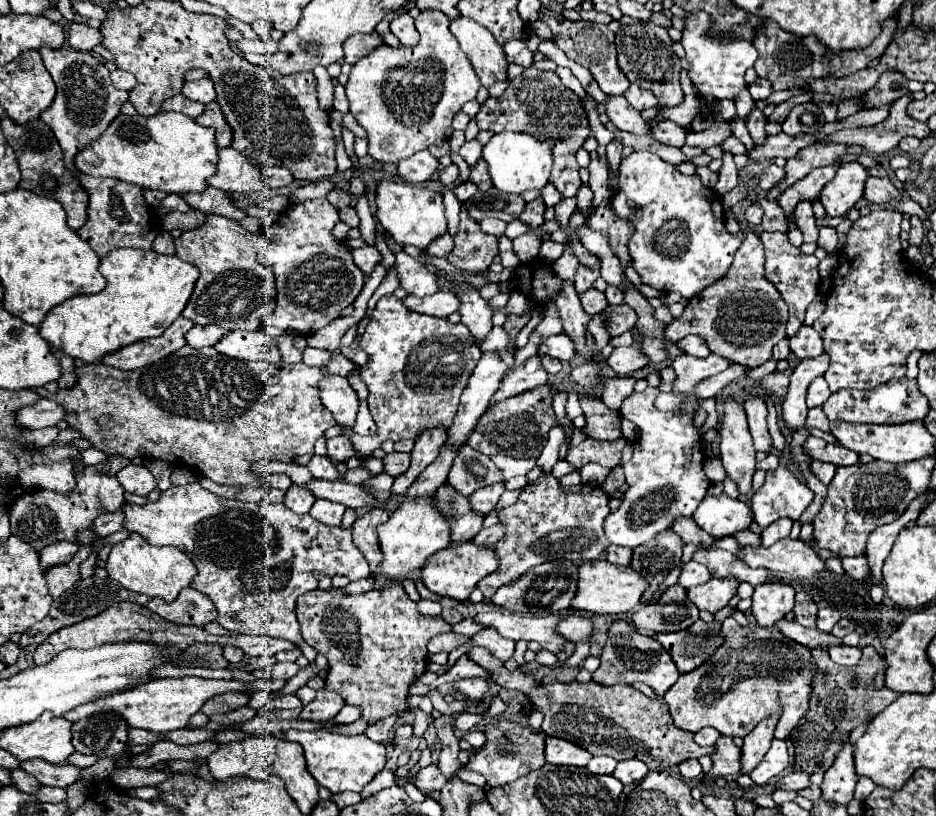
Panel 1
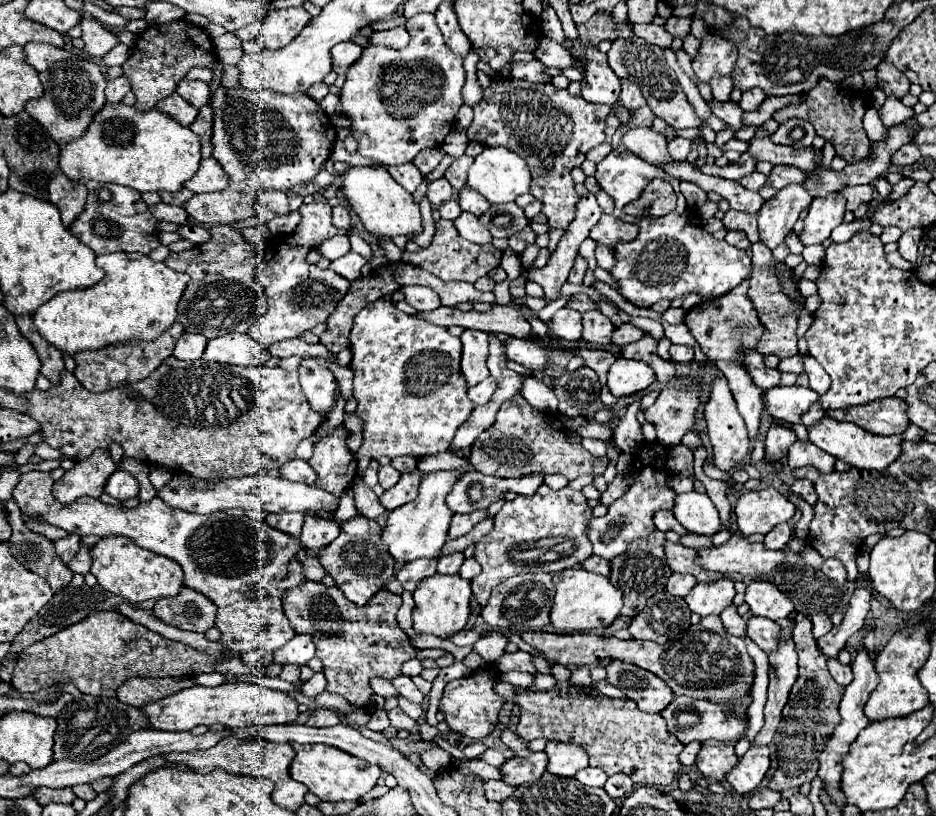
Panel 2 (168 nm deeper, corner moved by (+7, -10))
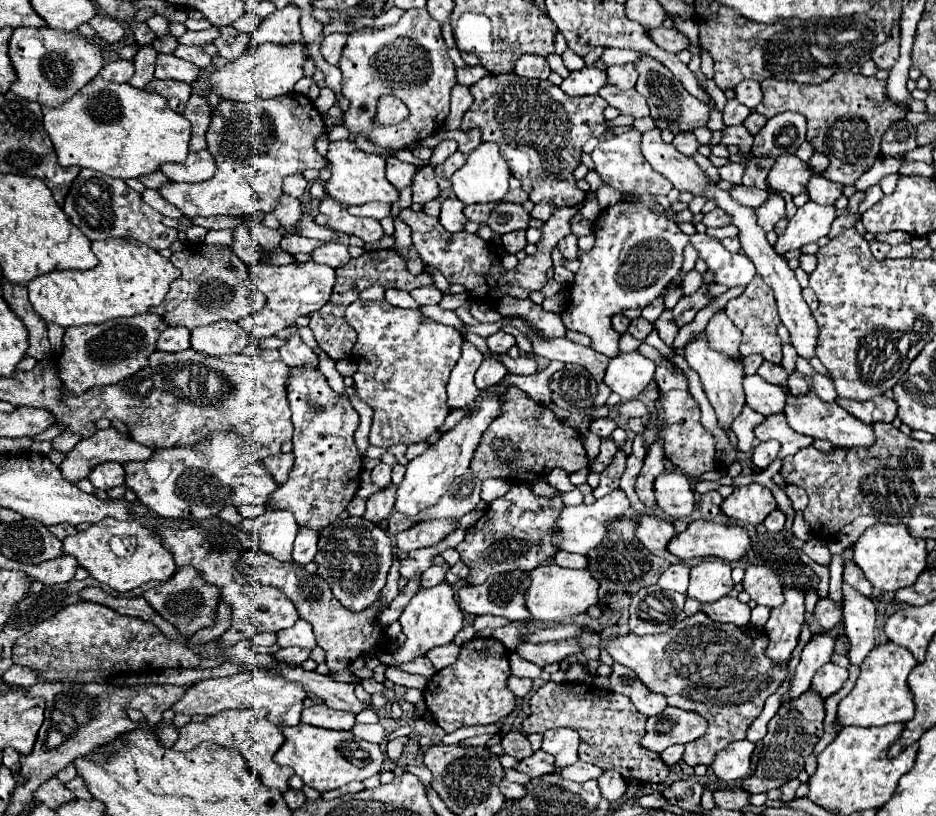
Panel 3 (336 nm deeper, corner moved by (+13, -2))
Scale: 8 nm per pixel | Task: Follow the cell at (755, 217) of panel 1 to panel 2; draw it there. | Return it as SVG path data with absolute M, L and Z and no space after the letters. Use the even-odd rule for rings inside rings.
M731 230L731 232L727 232L725 240L727 240L729 244L737 246L737 248L743 248L743 250L747 250L747 248L751 246L751 242L749 242L747 236L745 236L745 232L739 232L739 230Z

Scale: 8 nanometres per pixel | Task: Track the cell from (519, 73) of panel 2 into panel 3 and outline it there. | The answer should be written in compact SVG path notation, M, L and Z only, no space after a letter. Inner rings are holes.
M521 56L521 60L517 60L515 74L523 76L523 78L547 80L551 74L551 68L543 56Z

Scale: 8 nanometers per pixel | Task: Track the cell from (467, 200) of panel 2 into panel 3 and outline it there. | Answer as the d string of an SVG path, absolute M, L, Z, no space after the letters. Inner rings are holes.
M473 204L473 206L465 206L465 216L469 222L477 222L477 224L485 224L489 214L493 212L495 204Z

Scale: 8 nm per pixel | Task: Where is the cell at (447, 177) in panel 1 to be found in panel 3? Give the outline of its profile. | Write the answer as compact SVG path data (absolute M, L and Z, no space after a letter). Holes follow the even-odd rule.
M425 164L425 166L421 166L417 170L417 174L413 176L411 192L413 192L413 202L417 202L417 204L425 204L429 200L439 198L439 188L435 184L433 166L431 164Z

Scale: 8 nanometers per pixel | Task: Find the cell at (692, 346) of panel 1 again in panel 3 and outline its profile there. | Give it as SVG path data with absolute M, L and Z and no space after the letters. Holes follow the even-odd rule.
M663 310L663 312L661 312L661 316L655 320L655 330L659 332L659 338L661 338L667 346L673 344L673 338L675 338L675 334L677 334L677 326L675 326L675 322L673 322L673 318L671 318L671 310Z

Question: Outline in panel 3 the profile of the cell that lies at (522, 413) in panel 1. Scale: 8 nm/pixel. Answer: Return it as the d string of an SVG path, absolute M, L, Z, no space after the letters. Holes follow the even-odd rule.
M513 388L513 392L509 392L509 404L505 404L503 416L493 420L493 424L487 428L481 448L477 448L469 470L479 480L485 478L509 480L525 472L545 476L553 468L561 468L567 474L571 474L585 466L587 454L579 432L561 424L547 406L541 406L539 402L531 400L523 390Z

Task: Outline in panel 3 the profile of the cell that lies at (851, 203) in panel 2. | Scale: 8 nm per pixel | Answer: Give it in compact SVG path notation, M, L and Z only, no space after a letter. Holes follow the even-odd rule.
M813 174L807 182L807 196L817 204L835 204L835 200L843 194L841 184L833 184L831 180L825 180L821 174Z

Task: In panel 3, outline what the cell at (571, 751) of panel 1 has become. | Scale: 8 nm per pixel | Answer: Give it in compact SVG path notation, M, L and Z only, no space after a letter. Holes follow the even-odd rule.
M553 728L543 734L543 752L555 756L555 764L559 770L577 762L577 748L579 736L571 728Z

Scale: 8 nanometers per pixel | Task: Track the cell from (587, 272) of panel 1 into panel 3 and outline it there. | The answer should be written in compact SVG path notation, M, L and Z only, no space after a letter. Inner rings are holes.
M575 234L565 236L563 240L559 240L557 248L561 250L563 258L567 258L567 260L575 260L575 258L577 258L577 252L579 252L579 248L577 248L577 236L575 236Z

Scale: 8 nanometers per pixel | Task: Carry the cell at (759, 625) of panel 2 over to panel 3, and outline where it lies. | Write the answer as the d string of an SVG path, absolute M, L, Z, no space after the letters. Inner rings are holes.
M723 596L711 604L701 604L701 612L705 612L713 622L733 622L743 628L749 624L751 608L733 596Z

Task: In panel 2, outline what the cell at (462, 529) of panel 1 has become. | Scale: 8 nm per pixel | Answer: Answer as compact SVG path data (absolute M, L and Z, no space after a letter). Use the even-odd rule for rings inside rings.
M453 552L453 554L441 556L441 558L439 558L439 564L437 564L437 572L443 572L443 574L455 574L455 572L459 572L463 560L465 560L463 552Z

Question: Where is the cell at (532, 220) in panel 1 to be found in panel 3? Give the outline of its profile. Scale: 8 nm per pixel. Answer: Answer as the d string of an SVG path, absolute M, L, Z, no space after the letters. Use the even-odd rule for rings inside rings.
M517 230L517 232L509 232L505 236L501 236L503 240L503 248L509 254L517 254L519 250L523 250L527 246L527 238L525 238L525 230Z

